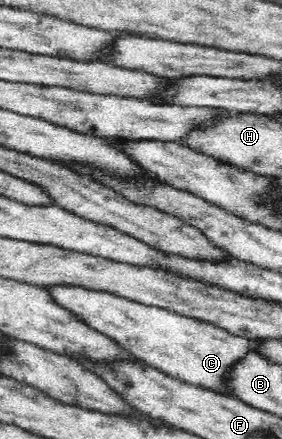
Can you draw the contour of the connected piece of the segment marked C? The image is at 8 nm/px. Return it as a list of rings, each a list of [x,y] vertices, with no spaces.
[[[54,286],[48,288],[54,299],[74,311],[82,321],[98,331],[116,339],[132,355],[160,372],[198,386],[232,397],[228,378],[236,364],[240,364],[250,351],[250,339],[234,336],[215,324],[114,296],[109,292],[98,292],[79,286]]]

